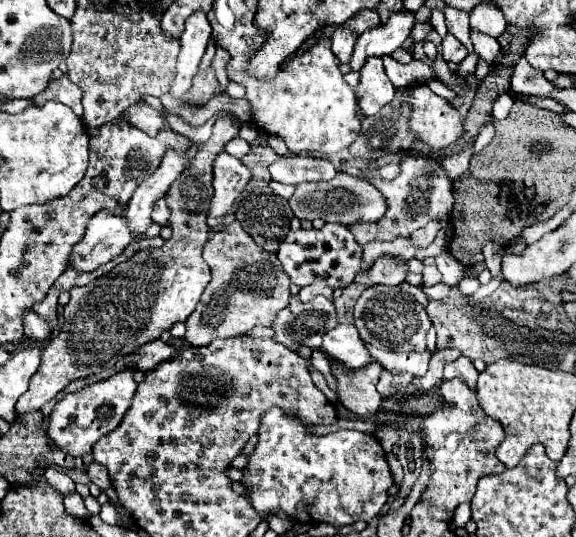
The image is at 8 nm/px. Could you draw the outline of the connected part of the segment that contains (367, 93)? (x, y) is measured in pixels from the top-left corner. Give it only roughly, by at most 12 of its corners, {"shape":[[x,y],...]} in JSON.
{"shape":[[369,57],[355,95],[363,115],[375,115],[395,87],[381,57]]}

